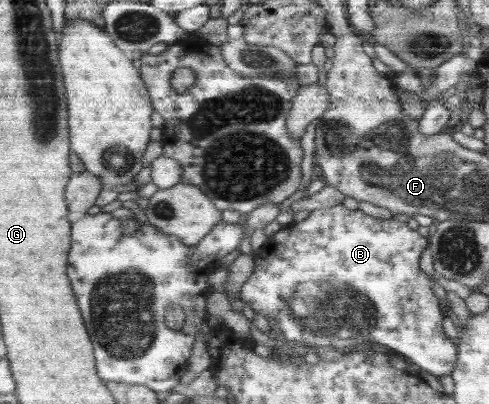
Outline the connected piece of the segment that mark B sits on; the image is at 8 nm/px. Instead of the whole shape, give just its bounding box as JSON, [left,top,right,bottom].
[239,203,458,377]

